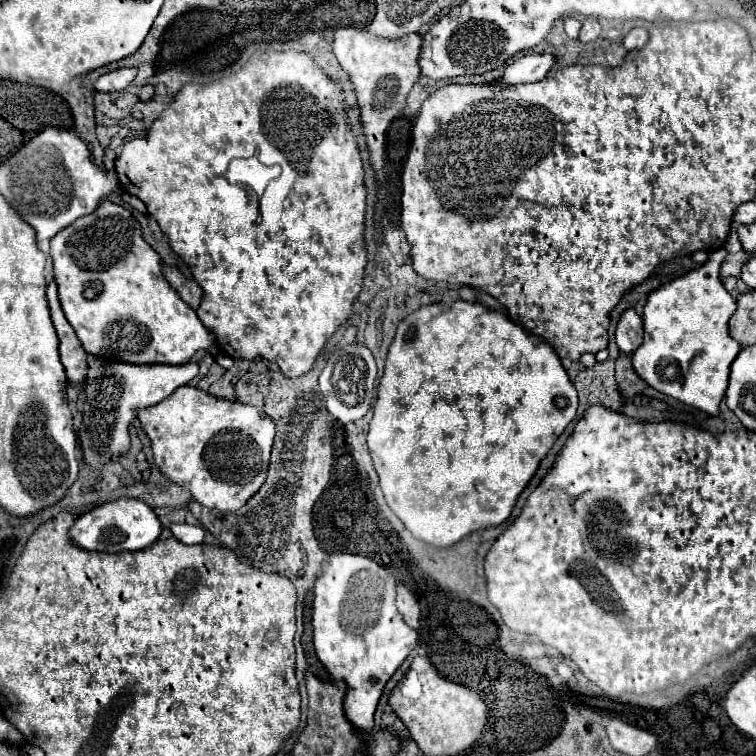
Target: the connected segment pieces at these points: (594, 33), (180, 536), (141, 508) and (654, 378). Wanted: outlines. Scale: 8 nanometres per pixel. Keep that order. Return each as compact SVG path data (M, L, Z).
M587 18L587 20L583 22L583 28L581 28L581 36L579 36L579 40L581 40L581 42L593 42L593 40L599 38L599 32L601 32L599 22L597 22L595 18Z
M173 524L169 526L173 536L185 544L201 544L205 530L201 526L189 526L189 524Z
M119 498L119 500L105 502L85 512L81 518L77 518L73 528L69 530L69 536L73 538L73 542L77 542L77 546L85 550L111 554L111 552L121 552L121 550L143 550L159 538L161 530L163 526L157 514L153 512L153 508L149 508L147 504L135 498Z
M719 248L711 252L711 258L703 266L687 272L681 278L675 278L673 282L649 294L645 312L643 312L643 328L645 328L643 344L633 352L633 368L649 386L689 406L705 410L711 416L719 414L719 404L727 390L729 366L741 350L739 342L735 342L727 330L727 322L735 312L735 300L725 290L719 278L719 266L725 256L727 256L727 250Z

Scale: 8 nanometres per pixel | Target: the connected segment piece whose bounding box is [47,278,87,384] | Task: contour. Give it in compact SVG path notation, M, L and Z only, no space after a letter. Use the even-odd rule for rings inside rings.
M49 278L49 282L47 282L47 300L49 300L49 308L51 308L51 318L53 318L57 336L59 336L61 362L65 366L69 382L71 384L81 384L85 380L85 374L87 374L85 350L83 350L75 330L71 328L71 324L67 322L67 318L61 310L61 302L57 298L57 284L55 284L53 278Z

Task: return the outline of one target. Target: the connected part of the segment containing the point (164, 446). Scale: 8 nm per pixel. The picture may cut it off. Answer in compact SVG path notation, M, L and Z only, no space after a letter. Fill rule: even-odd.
M179 386L171 396L137 416L151 438L153 458L161 474L187 488L199 504L233 512L263 486L275 424L255 406L229 402L193 386Z

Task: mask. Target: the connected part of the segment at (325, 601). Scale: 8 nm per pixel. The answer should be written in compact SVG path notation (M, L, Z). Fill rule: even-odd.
M345 552L331 554L329 560L323 562L321 572L317 574L313 594L315 600L313 600L311 624L313 624L315 654L333 678L343 680L347 684L345 714L349 722L361 732L371 732L373 714L383 694L383 688L389 682L389 678L395 674L395 670L403 664L403 660L409 656L409 652L419 644L419 634L403 622L395 606L395 578L371 558L359 554L345 554Z

